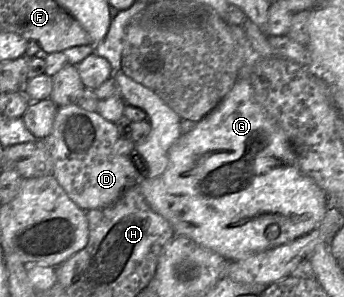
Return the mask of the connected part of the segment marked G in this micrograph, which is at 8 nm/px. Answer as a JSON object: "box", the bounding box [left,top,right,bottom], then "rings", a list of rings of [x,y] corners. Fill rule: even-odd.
{"box":[138,77,328,260],"rings":[[[238,77],[230,92],[211,113],[196,122],[192,131],[181,135],[172,144],[168,151],[168,166],[165,172],[157,178],[142,178],[138,187],[151,209],[171,224],[175,235],[186,236],[198,245],[218,253],[227,260],[242,260],[251,255],[290,243],[310,233],[320,225],[328,209],[326,193],[313,179],[301,171],[297,156],[287,135],[264,107],[256,101],[250,81],[241,77]]]}

